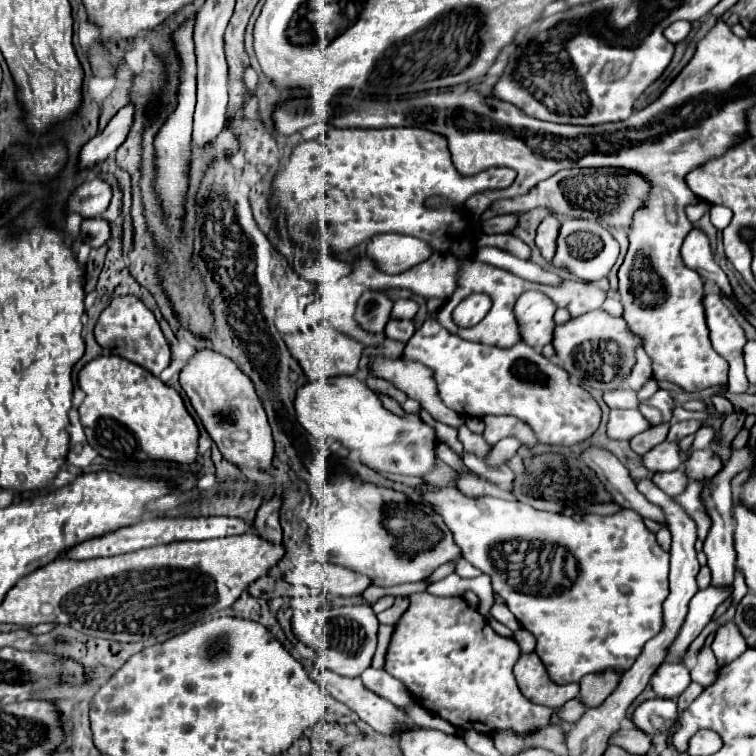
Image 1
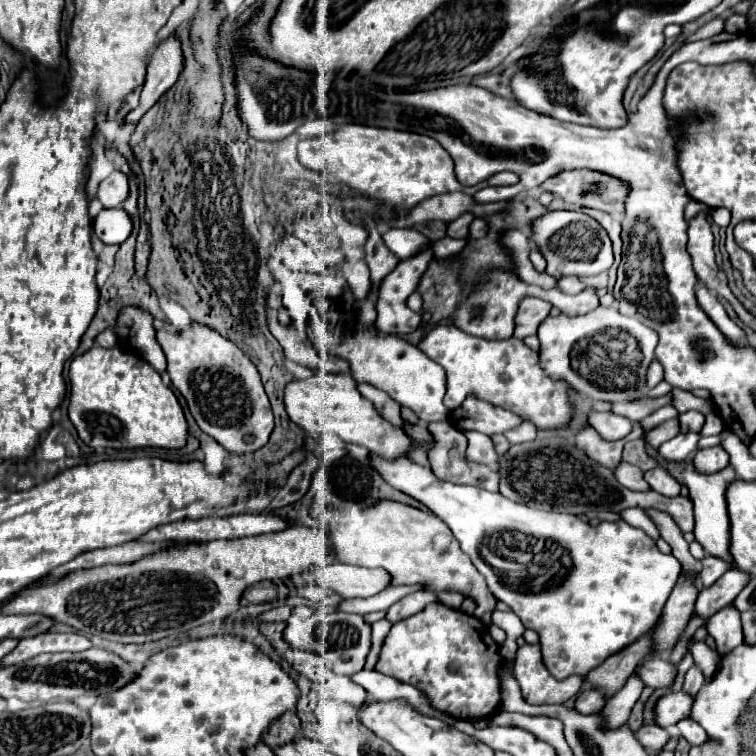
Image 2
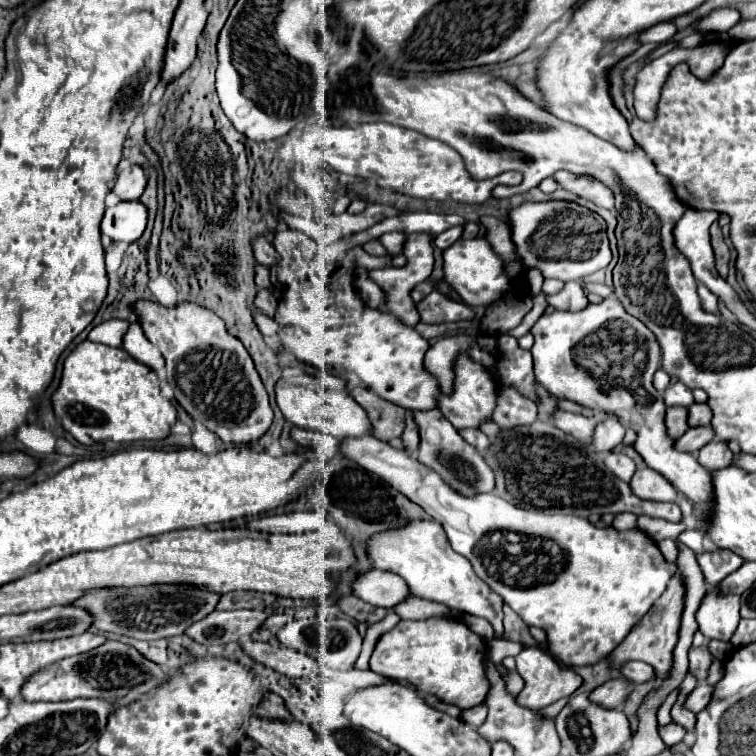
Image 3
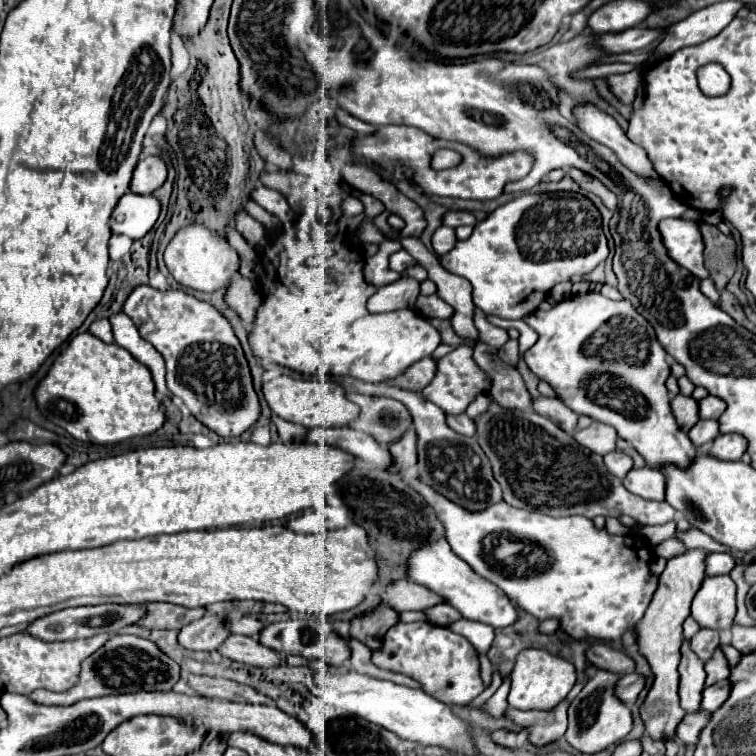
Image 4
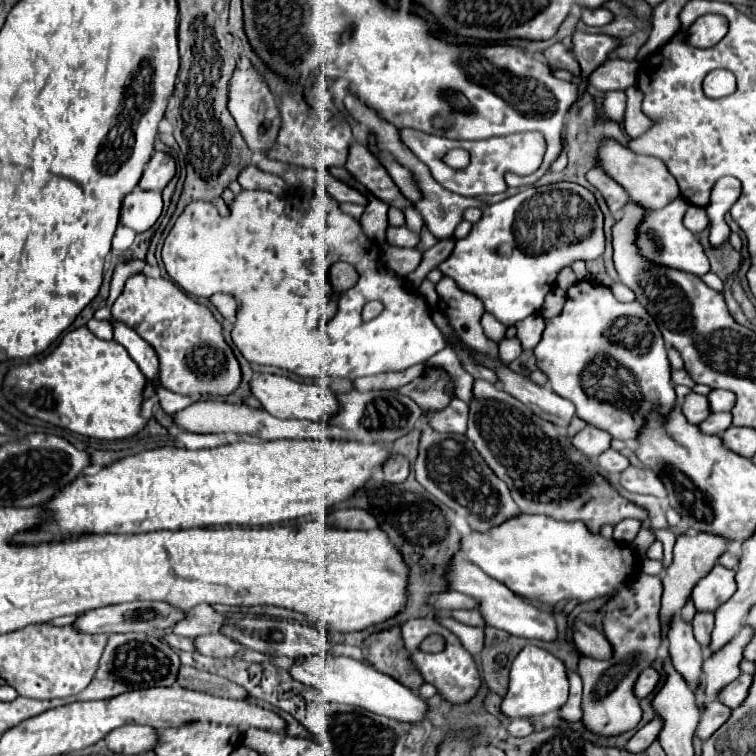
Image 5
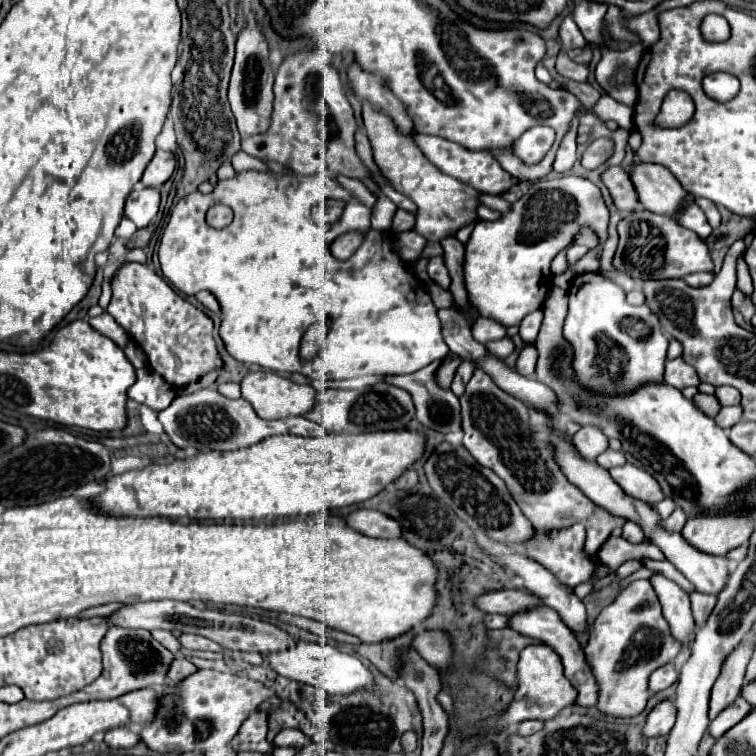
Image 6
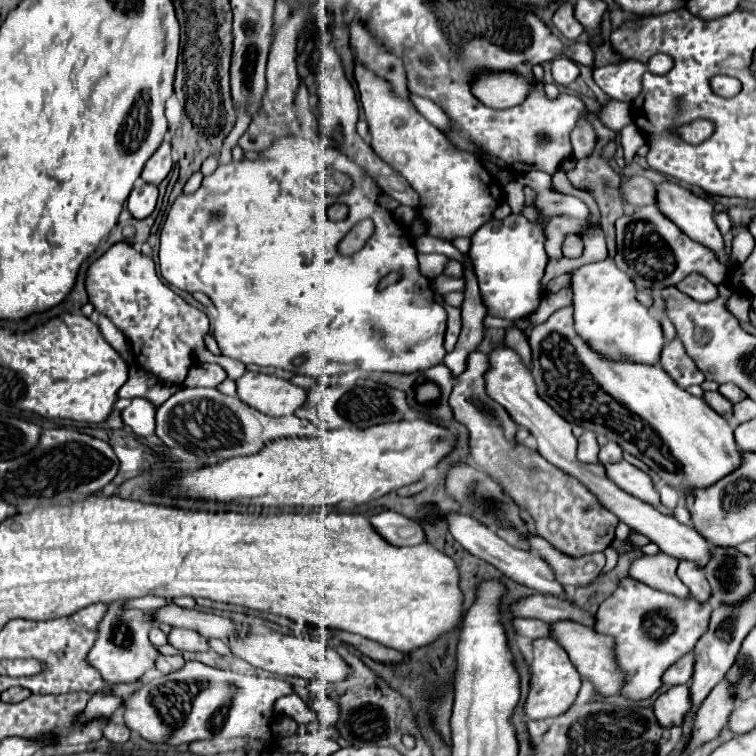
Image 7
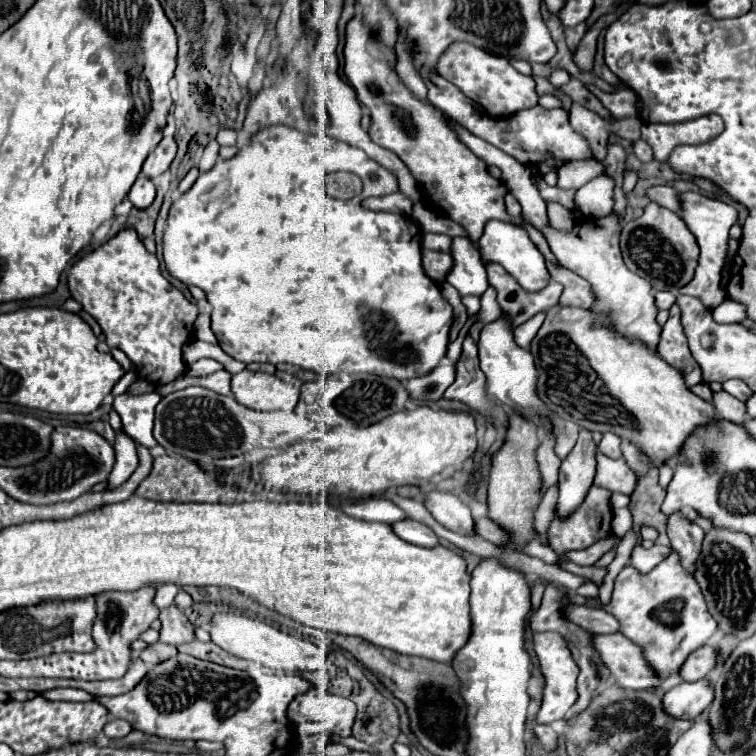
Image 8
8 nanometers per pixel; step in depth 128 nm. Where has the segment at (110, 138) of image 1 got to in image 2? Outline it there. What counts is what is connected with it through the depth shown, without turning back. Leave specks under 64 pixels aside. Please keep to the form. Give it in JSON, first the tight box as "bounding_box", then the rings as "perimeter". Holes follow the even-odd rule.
{"bounding_box":[126,34,184,124],"perimeter":[[[170,34],[164,42],[158,44],[158,48],[152,54],[152,60],[148,64],[148,74],[146,74],[146,84],[140,94],[140,106],[132,110],[126,116],[128,124],[136,124],[140,116],[158,102],[158,98],[170,90],[180,72],[184,68],[184,54],[182,54],[182,44],[176,34]]]}

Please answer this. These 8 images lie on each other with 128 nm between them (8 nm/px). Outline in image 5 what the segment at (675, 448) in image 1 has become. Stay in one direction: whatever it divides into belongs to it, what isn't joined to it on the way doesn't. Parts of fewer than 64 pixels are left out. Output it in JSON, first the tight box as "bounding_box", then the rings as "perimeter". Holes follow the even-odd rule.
{"bounding_box":[700,412,732,434],"perimeter":[[[718,412],[708,416],[708,420],[704,420],[700,424],[700,428],[708,434],[722,434],[726,428],[732,426],[732,414],[730,412]]]}

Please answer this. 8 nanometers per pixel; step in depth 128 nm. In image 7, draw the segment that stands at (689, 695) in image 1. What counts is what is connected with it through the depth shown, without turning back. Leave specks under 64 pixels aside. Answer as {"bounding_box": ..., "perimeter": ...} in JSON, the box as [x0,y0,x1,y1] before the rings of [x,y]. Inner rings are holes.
{"bounding_box":[678,560,710,602],"perimeter":[[[680,560],[678,566],[678,576],[680,580],[690,588],[690,594],[696,596],[700,602],[706,602],[710,598],[710,586],[704,578],[702,568],[696,562],[690,560]]]}

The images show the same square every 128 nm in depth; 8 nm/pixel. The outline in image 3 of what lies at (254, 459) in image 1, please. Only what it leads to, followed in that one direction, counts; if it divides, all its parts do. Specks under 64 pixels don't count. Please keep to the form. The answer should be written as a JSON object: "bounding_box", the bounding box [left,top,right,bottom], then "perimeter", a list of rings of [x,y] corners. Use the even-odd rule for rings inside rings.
{"bounding_box":[134,300,274,444],"perimeter":[[[138,300],[134,302],[134,312],[144,336],[162,352],[168,384],[186,412],[226,444],[248,444],[270,428],[274,414],[268,394],[250,354],[238,338],[228,334],[224,320],[194,302],[166,308],[160,302]]]}

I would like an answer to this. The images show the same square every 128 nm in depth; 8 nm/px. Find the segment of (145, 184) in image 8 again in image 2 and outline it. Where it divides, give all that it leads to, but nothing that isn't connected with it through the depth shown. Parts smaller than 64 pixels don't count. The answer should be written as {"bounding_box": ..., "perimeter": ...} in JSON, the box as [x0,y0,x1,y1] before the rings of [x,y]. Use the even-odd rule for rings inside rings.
{"bounding_box":[94,208,132,244],"perimeter":[[[104,208],[94,220],[96,236],[104,244],[122,244],[132,234],[132,228],[132,218],[122,208]]]}

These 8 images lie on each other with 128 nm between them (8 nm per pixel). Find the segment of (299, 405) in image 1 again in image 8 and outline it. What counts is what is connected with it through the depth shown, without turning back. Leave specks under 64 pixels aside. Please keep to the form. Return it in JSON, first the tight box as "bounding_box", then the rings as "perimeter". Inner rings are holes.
{"bounding_box":[232,370,300,410],"perimeter":[[[242,370],[232,376],[234,398],[252,410],[294,410],[300,390],[274,374]]]}

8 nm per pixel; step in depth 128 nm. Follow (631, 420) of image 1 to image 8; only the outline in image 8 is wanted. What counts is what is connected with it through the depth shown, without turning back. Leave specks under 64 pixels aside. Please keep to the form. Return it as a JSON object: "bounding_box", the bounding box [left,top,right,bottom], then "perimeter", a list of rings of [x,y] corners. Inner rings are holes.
{"bounding_box":[556,430,596,520],"perimeter":[[[580,430],[580,438],[566,460],[560,466],[560,496],[556,514],[560,520],[566,520],[576,508],[584,502],[596,472],[596,444],[592,432]]]}

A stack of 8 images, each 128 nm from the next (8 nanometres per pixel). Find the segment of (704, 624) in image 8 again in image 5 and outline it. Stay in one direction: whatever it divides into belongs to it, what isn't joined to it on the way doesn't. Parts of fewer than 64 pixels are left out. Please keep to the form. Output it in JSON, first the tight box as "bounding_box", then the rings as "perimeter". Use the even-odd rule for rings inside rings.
{"bounding_box":[578,574,662,734],"perimeter":[[[636,574],[628,590],[632,592],[632,602],[636,608],[632,612],[612,610],[602,618],[602,630],[612,644],[612,656],[608,660],[596,660],[592,656],[580,656],[578,674],[584,680],[584,724],[596,734],[622,734],[638,726],[642,718],[640,698],[634,694],[634,684],[642,670],[650,668],[658,658],[658,648],[662,644],[662,622],[660,622],[660,598],[662,580],[660,576]]]}

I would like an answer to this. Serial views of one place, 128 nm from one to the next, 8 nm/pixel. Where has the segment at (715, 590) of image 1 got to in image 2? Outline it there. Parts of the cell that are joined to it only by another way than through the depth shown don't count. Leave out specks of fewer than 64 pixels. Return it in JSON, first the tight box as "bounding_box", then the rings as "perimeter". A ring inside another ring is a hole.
{"bounding_box":[696,568,752,616],"perimeter":[[[738,568],[728,570],[724,576],[720,576],[710,588],[704,588],[696,600],[696,612],[704,616],[712,616],[712,612],[718,612],[720,608],[728,606],[734,602],[738,592],[748,584],[752,576],[748,572],[742,572]]]}

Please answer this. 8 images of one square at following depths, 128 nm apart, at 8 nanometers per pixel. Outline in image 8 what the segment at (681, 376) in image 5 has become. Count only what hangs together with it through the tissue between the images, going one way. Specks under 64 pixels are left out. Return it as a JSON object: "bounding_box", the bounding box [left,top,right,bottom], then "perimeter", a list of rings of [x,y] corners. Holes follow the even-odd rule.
{"bounding_box":[658,306,702,388],"perimeter":[[[678,306],[670,308],[670,318],[664,324],[662,334],[660,334],[658,352],[660,352],[660,356],[664,356],[664,360],[668,360],[668,364],[672,364],[672,366],[680,368],[680,372],[684,372],[684,378],[688,380],[690,388],[702,382],[702,370],[690,354],[688,340],[682,330]]]}

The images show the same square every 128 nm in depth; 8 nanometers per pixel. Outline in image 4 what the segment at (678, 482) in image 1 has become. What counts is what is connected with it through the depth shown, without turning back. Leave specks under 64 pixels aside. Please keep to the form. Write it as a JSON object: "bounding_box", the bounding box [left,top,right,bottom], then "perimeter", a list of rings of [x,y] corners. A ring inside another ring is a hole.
{"bounding_box":[624,466,666,500],"perimeter":[[[644,466],[640,470],[632,468],[624,478],[624,486],[628,492],[644,496],[646,500],[664,500],[666,476],[650,466]]]}

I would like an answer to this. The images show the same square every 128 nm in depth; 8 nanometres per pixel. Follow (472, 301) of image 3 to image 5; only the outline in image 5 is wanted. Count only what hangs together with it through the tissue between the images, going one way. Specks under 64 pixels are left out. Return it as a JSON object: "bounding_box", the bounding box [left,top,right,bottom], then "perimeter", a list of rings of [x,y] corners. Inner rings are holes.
{"bounding_box":[382,182,604,326],"perimeter":[[[554,182],[546,186],[528,186],[512,198],[486,206],[480,222],[472,226],[472,232],[466,238],[456,240],[452,254],[438,268],[464,292],[480,298],[486,312],[496,316],[504,326],[514,326],[526,316],[540,312],[544,296],[552,290],[550,284],[554,284],[560,268],[570,266],[574,260],[596,260],[602,254],[604,216],[594,194],[574,182]],[[382,246],[382,260],[386,262],[386,266],[400,274],[400,276],[408,276],[418,264],[420,264],[422,254],[416,248],[396,248],[396,246]]]}

